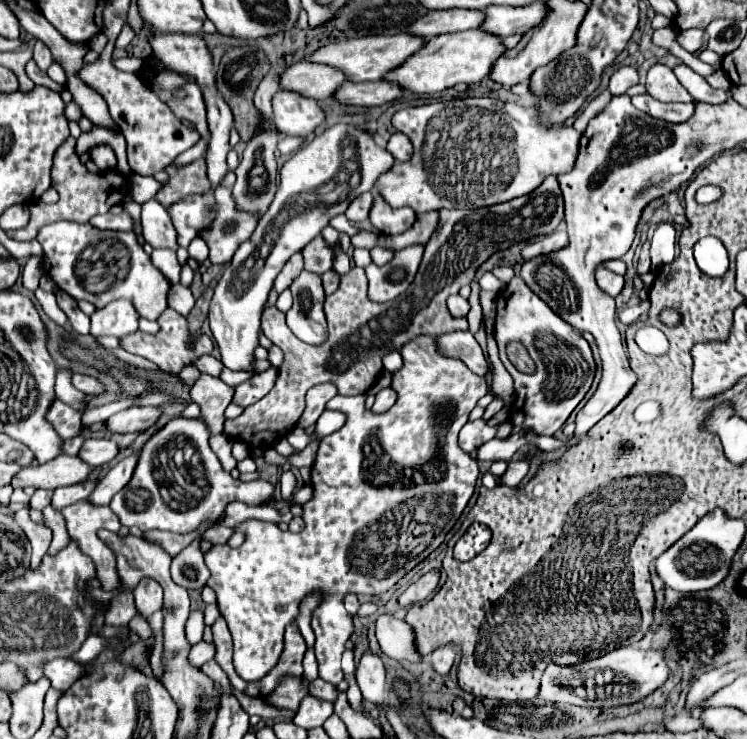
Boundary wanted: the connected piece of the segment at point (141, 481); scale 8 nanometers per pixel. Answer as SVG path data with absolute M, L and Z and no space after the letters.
M175 418L143 446L131 482L113 496L109 506L117 514L121 526L135 526L141 532L167 530L189 534L199 530L203 522L215 524L227 504L235 500L257 506L271 494L273 484L263 480L241 482L223 470L209 446L209 430L203 420Z

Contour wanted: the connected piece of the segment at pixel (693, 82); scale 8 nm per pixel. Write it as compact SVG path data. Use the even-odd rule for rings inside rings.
M693 70L687 72L687 88L691 92L691 96L695 98L695 102L705 102L705 104L721 104L727 100L727 92L725 90L715 90L707 84L707 80L699 74L695 74Z

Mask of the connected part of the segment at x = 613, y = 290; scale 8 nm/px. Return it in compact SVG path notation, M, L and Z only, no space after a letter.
M603 266L595 270L595 280L601 286L601 290L605 290L609 296L617 296L623 290L623 276L619 276Z

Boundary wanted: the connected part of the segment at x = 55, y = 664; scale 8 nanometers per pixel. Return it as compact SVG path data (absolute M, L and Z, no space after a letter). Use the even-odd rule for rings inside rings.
M51 660L45 664L45 676L57 690L69 690L73 682L87 674L87 666L73 660Z

